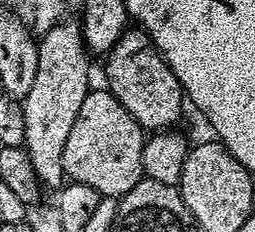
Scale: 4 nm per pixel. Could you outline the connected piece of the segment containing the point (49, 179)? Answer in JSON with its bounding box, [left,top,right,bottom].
[21,22,89,190]

